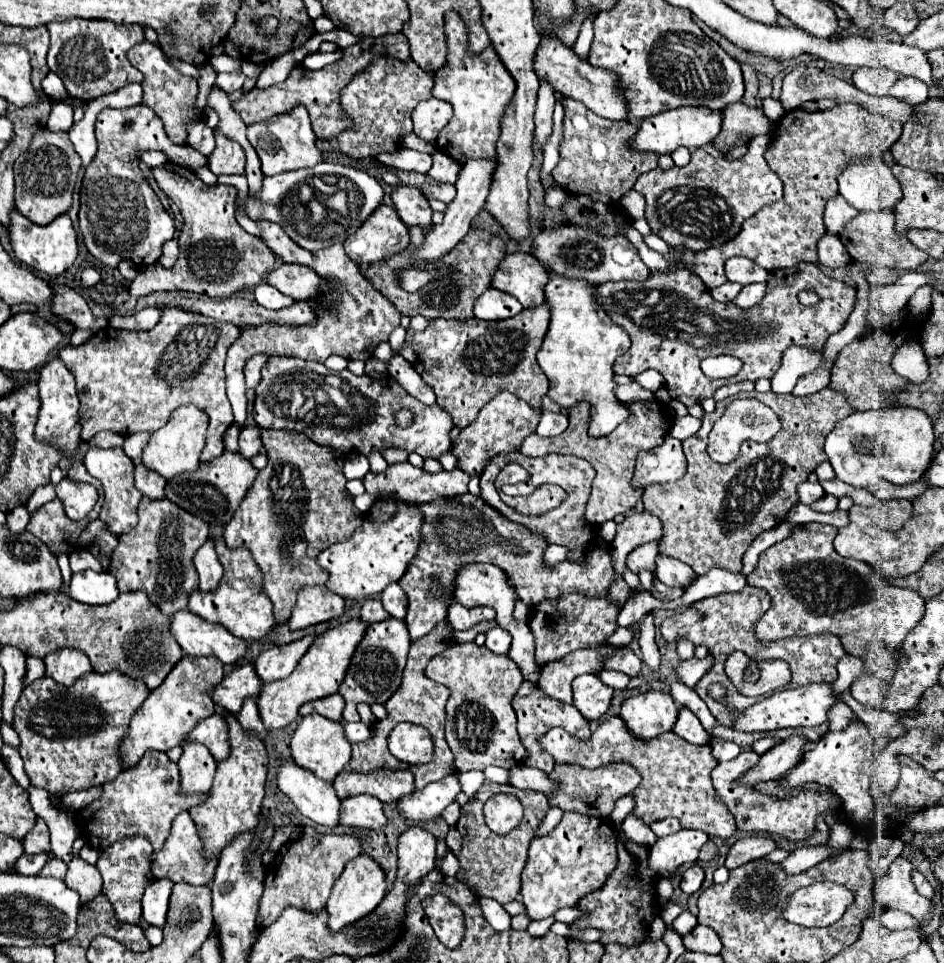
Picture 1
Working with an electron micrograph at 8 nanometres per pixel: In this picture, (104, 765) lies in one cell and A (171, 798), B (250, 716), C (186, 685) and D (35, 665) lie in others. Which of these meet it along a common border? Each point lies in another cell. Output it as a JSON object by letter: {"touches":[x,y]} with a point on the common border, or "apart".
{"A":{"touches":[113,779]},"B":"apart","C":{"touches":[128,728]},"D":{"touches":[33,681]}}

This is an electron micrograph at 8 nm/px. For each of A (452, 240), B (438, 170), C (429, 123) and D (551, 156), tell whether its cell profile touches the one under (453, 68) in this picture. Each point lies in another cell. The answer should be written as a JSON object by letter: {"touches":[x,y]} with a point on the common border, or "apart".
{"A":{"touches":[478,157]},"B":{"touches":[450,156]},"C":{"touches":[452,112]},"D":"apart"}

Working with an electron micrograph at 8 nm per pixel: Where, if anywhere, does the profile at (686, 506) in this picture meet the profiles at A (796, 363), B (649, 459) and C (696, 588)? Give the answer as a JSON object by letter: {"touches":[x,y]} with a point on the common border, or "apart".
{"A":{"touches":[779,393]},"B":{"touches":[677,479]},"C":{"touches":[718,567]}}

